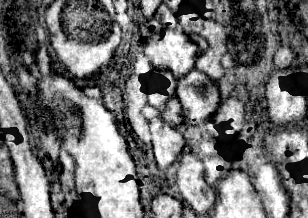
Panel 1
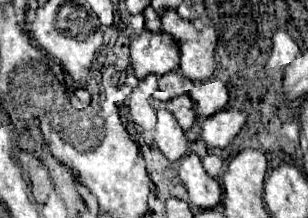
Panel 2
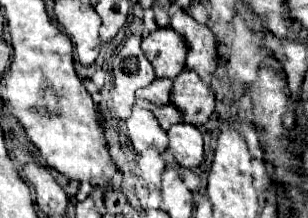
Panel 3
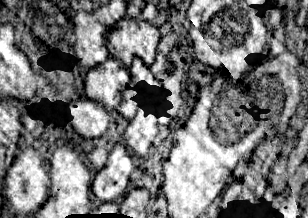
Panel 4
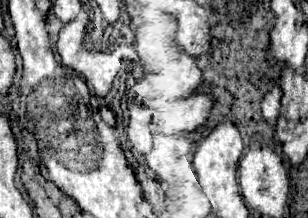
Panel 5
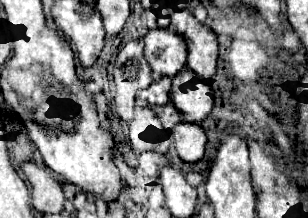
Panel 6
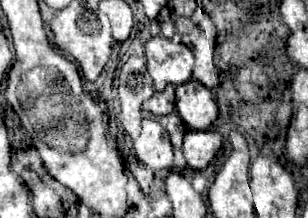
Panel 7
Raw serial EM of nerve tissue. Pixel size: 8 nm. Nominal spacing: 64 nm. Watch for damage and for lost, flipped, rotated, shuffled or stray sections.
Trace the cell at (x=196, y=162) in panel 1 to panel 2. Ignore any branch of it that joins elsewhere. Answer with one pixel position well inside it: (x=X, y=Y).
(x=204, y=192)

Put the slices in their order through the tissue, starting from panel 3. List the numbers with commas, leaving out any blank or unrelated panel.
3, 6, 7, 5, 2, 4, 1

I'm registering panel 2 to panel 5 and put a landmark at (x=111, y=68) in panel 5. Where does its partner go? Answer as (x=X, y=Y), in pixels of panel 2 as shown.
(x=86, y=48)

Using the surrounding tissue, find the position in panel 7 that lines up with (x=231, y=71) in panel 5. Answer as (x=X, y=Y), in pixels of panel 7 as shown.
(x=239, y=84)

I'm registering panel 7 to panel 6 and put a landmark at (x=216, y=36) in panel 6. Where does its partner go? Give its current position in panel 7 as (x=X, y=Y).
(x=212, y=26)

